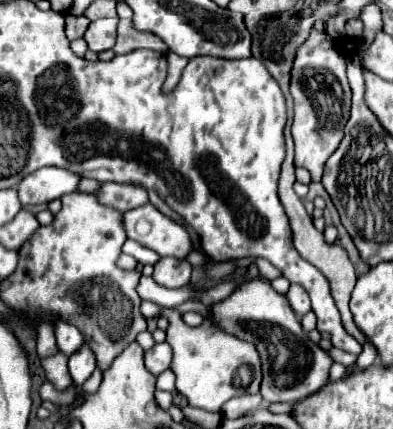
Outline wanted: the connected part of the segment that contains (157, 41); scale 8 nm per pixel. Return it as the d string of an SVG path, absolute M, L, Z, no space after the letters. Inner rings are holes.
M120 19L118 41L114 45L116 55L136 51L136 49L154 49L160 53L168 53L168 47L164 45L164 41L158 35L136 31L136 27L132 27L132 19Z

